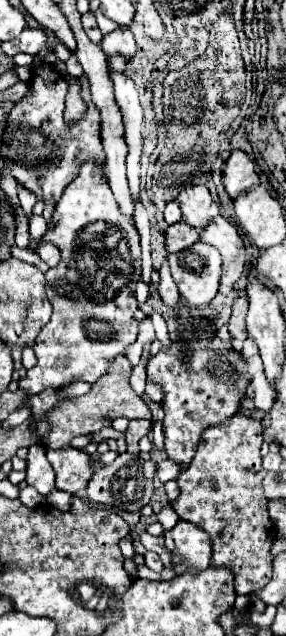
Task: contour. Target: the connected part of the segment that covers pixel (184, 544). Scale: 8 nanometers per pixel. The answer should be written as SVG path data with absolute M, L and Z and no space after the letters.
M180 520L172 530L164 534L166 548L172 554L172 564L176 574L184 572L200 572L210 566L212 558L212 542L204 530L198 526L190 526Z

